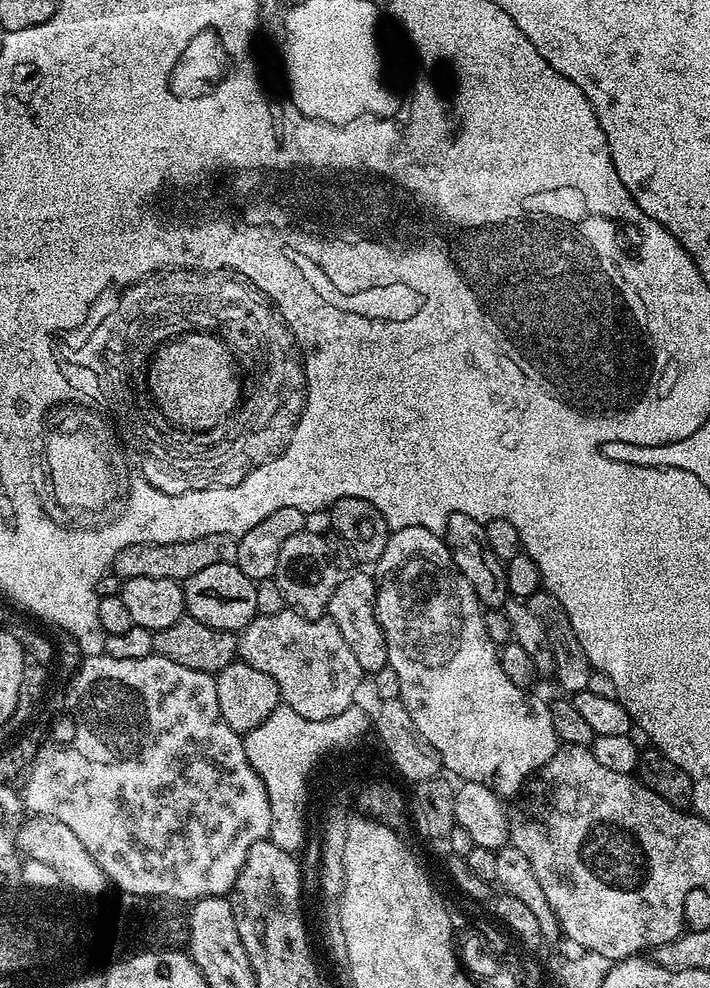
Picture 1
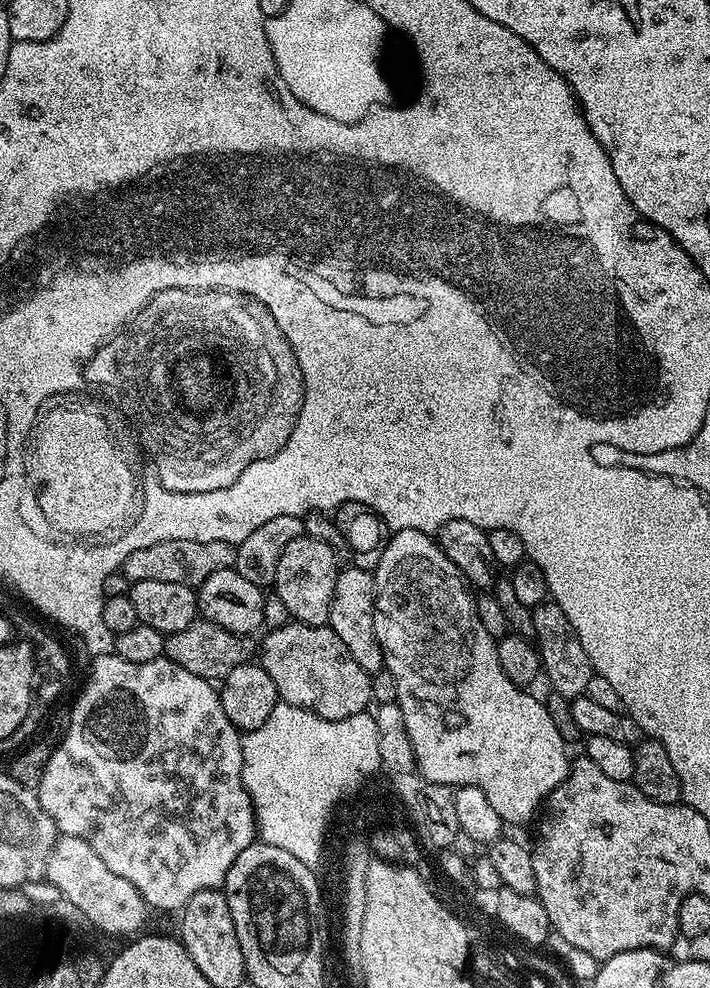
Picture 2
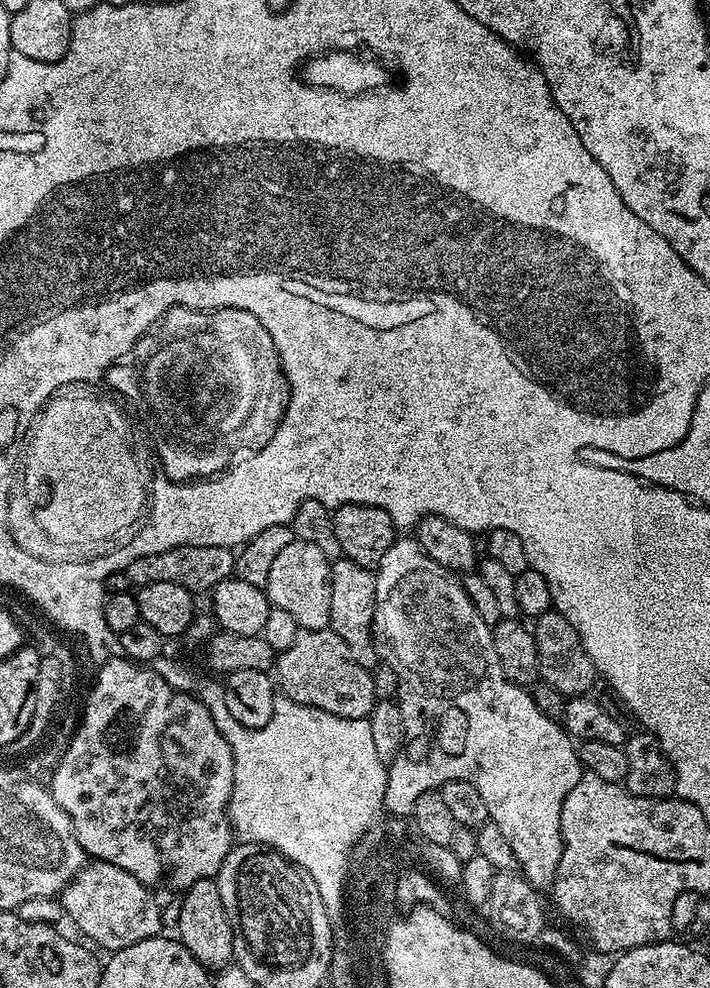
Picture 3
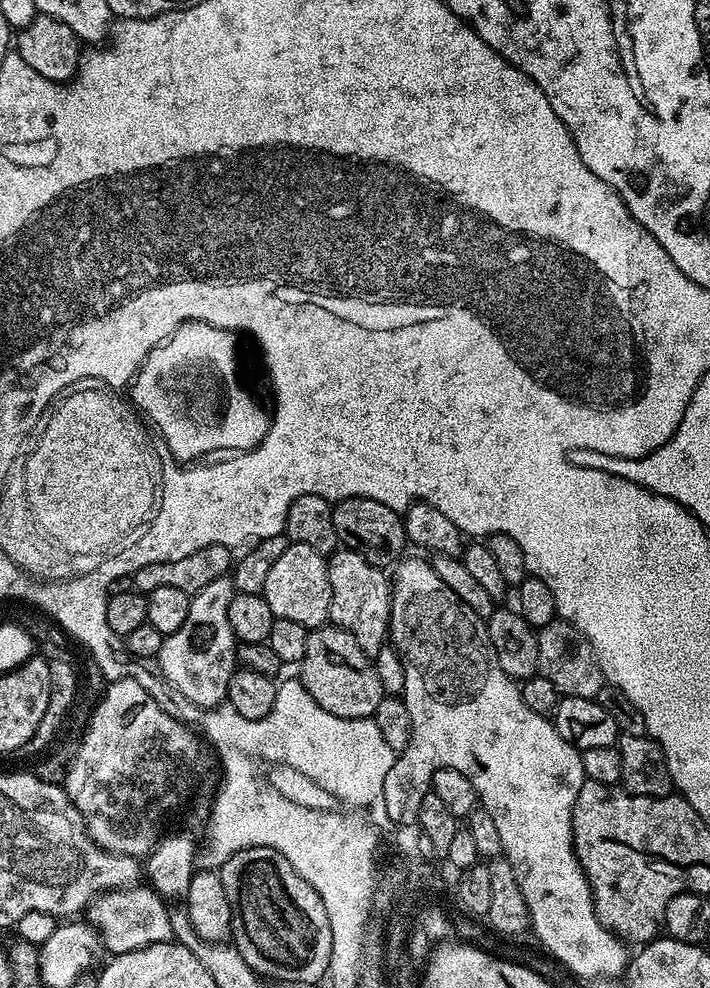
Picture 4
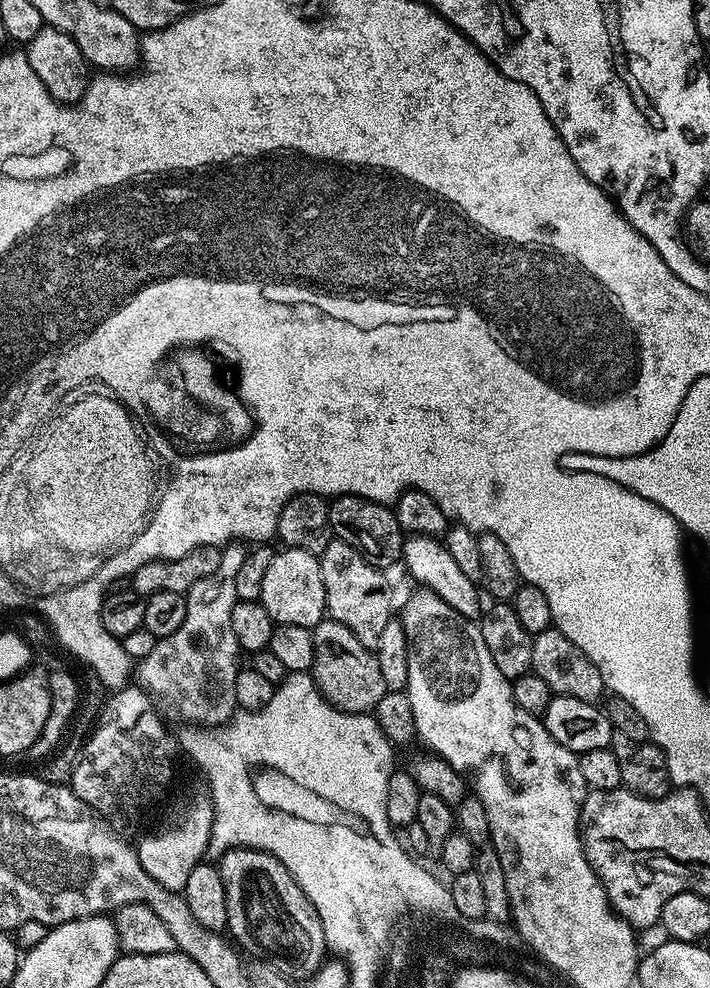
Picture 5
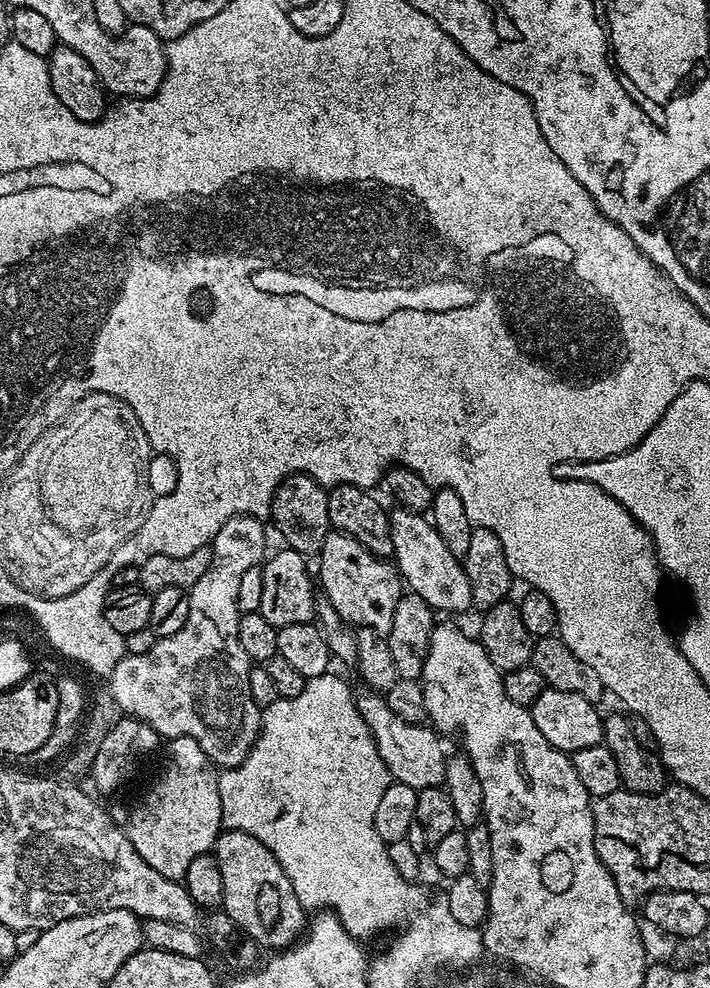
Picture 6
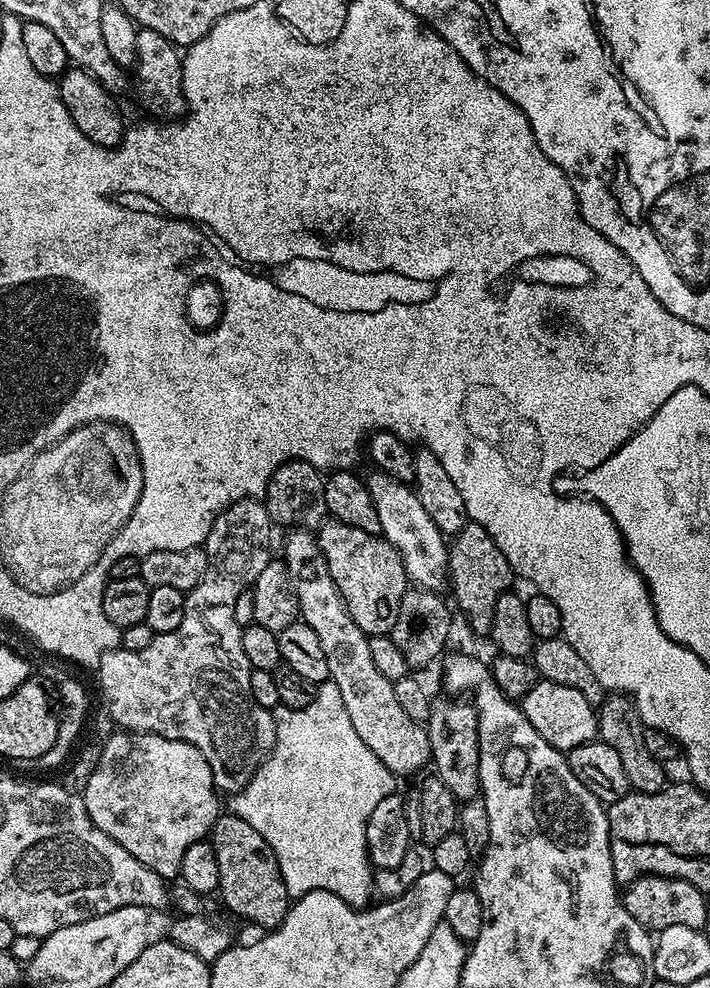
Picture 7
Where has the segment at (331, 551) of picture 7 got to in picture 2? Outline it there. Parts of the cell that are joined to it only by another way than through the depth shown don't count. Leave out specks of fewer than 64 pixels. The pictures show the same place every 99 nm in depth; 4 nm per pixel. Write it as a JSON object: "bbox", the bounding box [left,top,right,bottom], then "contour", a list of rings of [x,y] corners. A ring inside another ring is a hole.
{"bbox":[327,566,385,674],"contour":[[[344,566],[337,571],[334,598],[330,606],[327,627],[342,638],[342,646],[350,650],[350,658],[370,674],[385,671],[384,651],[374,634],[376,613],[376,578],[367,568]]]}

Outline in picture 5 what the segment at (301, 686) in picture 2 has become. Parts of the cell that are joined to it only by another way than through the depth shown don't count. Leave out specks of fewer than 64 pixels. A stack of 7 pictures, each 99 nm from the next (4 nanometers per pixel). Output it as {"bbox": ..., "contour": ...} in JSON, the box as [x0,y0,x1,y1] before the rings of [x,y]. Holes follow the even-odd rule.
{"bbox":[310,618,389,713],"contour":[[[331,618],[321,620],[312,629],[312,637],[315,658],[310,671],[316,677],[320,692],[344,712],[371,713],[376,704],[382,702],[382,694],[389,691],[382,678],[382,666],[378,666],[375,651],[362,646],[350,629]]]}

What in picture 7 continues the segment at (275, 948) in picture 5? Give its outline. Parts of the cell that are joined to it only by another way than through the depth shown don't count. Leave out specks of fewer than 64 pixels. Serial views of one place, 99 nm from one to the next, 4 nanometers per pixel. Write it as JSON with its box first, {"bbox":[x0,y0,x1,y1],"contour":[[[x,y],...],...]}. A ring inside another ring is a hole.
{"bbox":[210,814,290,930],"contour":[[[222,814],[214,822],[210,843],[214,846],[214,854],[218,858],[218,896],[223,907],[225,904],[234,915],[257,924],[260,930],[277,928],[286,918],[290,897],[286,890],[286,882],[282,882],[274,850],[266,846],[266,838],[262,838],[262,834],[254,830],[254,826],[242,822],[242,818]]]}

